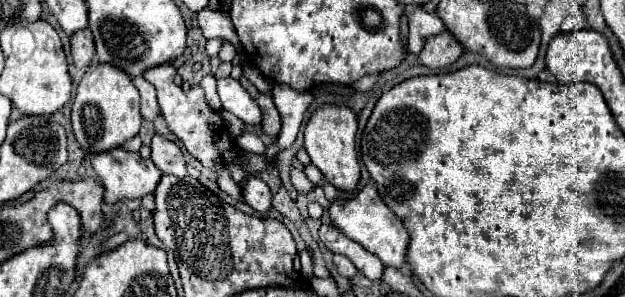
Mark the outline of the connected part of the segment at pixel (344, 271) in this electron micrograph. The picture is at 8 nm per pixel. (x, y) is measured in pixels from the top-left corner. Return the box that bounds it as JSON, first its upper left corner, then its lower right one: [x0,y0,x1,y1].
[334,254,356,278]

